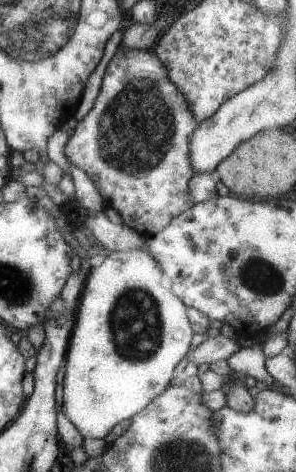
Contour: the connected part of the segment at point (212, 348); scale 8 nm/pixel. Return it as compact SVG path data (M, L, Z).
M221 335L208 337L192 352L188 352L188 360L197 365L203 363L210 365L220 360L226 360L228 356L238 352L240 347L237 340L230 340L230 338L224 338Z

